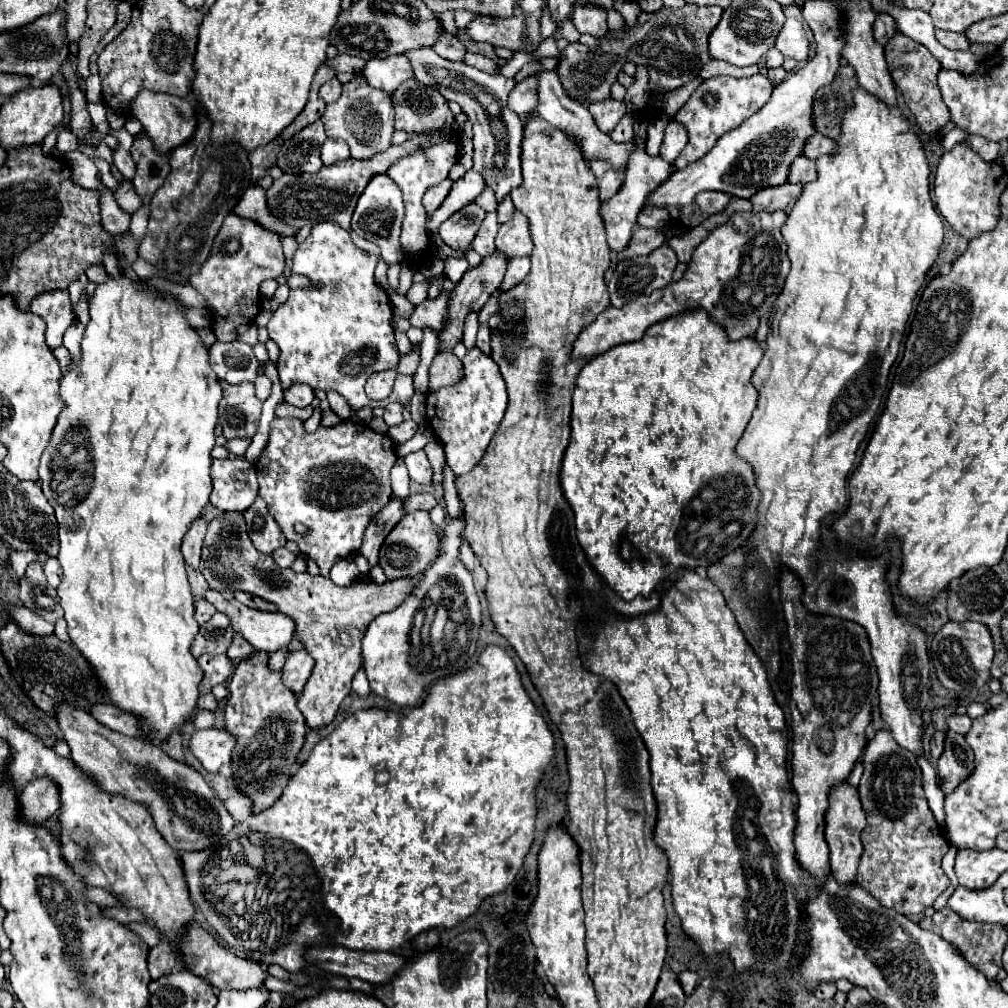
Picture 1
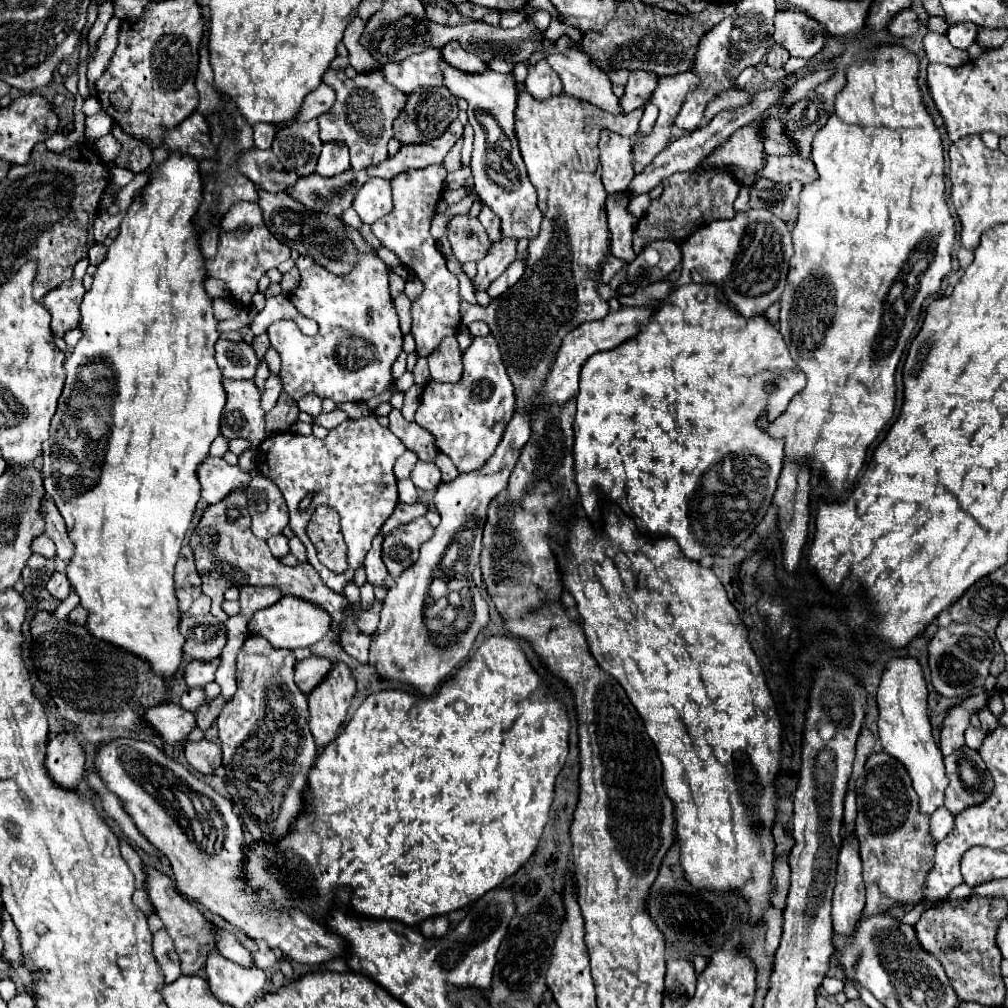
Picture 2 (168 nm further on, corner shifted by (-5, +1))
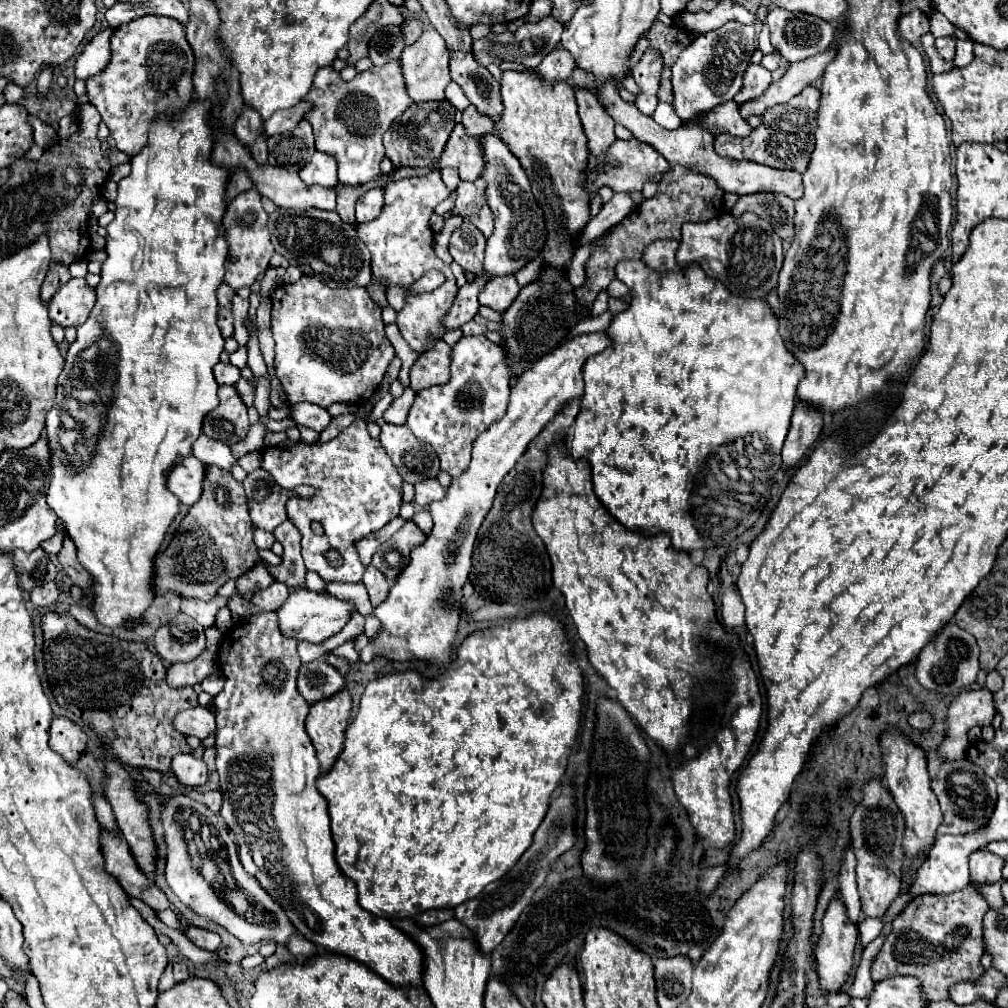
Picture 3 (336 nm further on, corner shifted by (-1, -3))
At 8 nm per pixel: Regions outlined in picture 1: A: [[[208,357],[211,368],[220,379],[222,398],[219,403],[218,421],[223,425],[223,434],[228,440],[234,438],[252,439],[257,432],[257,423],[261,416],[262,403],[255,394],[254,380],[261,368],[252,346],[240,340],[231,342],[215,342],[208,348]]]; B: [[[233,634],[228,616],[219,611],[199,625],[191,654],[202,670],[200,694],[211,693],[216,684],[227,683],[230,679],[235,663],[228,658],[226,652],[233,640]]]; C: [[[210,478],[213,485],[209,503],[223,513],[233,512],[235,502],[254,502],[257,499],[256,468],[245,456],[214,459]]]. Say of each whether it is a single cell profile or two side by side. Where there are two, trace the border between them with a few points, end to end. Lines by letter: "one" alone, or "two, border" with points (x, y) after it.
A: two, border (220, 381), (224, 379), (231, 384), (242, 381), (253, 383)
B: two, border (225, 655), (211, 656), (202, 654), (198, 659)
C: one

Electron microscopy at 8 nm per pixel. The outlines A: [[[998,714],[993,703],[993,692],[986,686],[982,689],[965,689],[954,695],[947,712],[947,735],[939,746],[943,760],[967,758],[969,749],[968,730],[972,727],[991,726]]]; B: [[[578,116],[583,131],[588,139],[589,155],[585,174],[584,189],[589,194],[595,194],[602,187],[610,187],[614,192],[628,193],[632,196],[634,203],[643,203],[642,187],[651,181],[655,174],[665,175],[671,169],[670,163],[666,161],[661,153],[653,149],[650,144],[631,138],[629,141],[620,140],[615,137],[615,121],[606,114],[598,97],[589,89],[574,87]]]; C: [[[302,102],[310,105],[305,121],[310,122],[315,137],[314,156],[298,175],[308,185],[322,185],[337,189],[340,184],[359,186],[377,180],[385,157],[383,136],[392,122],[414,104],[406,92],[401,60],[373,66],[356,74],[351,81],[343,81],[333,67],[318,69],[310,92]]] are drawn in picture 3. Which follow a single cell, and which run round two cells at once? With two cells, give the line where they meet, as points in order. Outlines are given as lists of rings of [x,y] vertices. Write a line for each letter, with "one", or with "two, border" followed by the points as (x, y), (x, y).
A: one
B: two, border (617, 138), (604, 151), (598, 153), (589, 152)
C: two, border (317, 150), (327, 152), (334, 159), (337, 180), (339, 182)

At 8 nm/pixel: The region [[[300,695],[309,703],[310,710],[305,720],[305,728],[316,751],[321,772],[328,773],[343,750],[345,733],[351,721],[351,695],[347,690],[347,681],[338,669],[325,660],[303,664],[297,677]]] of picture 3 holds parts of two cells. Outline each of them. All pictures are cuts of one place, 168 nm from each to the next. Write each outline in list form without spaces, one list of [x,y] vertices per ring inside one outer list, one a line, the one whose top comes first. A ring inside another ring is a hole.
[[[317,660],[300,667],[297,688],[311,706],[317,701],[329,699],[340,691],[347,690],[347,681],[332,664]]]
[[[348,690],[311,705],[305,728],[316,751],[321,772],[328,773],[343,750],[345,733],[351,721],[351,695]]]

